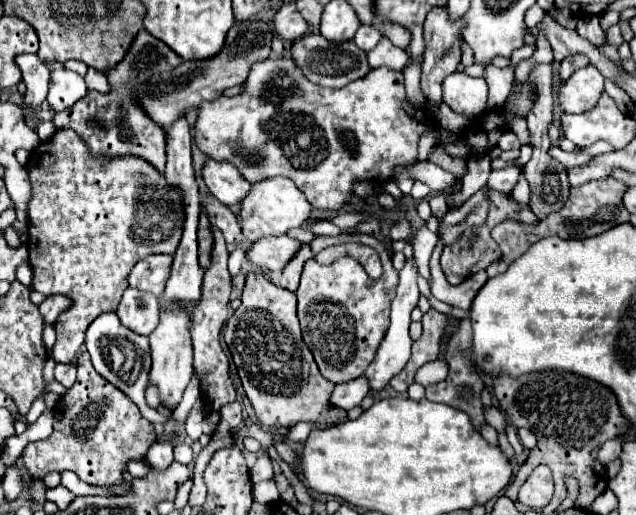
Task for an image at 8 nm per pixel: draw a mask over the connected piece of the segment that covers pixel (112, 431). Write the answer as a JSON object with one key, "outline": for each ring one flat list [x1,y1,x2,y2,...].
{"outline":[[83,352,77,360,77,382,55,406,53,434,47,440,27,444,23,458,33,478,43,478,49,470,73,470,87,484,111,486,121,482,121,474,131,458,145,458,147,448,155,440,153,424,141,416,139,408,121,390,93,370,89,354]]}

